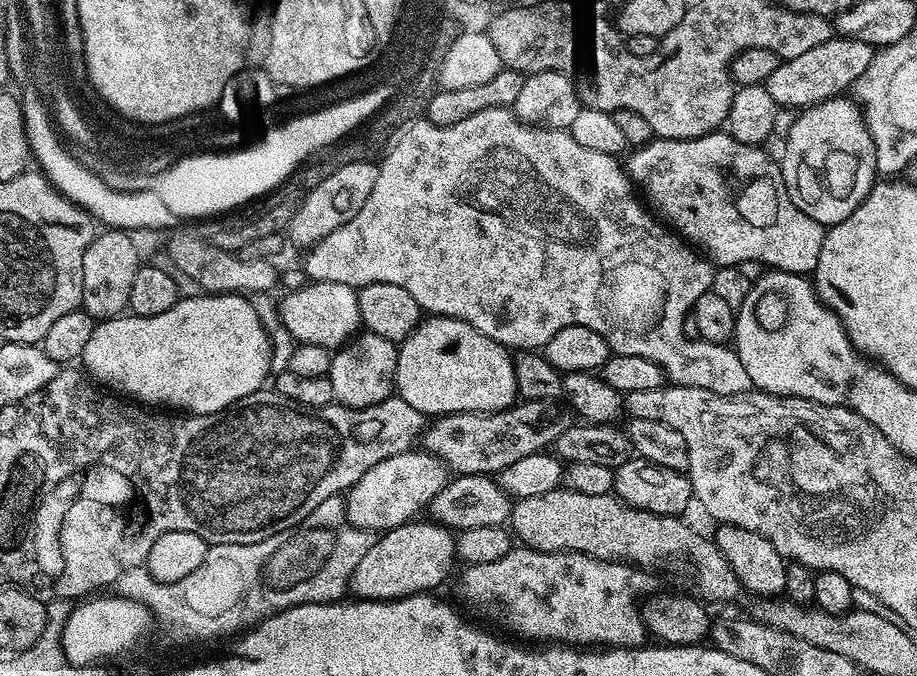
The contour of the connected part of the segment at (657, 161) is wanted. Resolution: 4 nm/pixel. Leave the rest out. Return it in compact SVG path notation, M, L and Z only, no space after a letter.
M717 130L708 136L699 136L693 140L661 140L655 138L637 147L632 153L633 156L626 160L626 171L632 178L632 183L642 193L643 199L646 201L647 207L667 227L675 230L687 243L695 246L701 253L706 254L707 259L716 266L748 266L753 260L756 264L768 264L769 269L777 272L799 272L801 274L815 273L818 266L818 254L820 247L824 241L826 231L825 225L814 222L814 218L810 218L810 214L802 214L799 203L794 199L793 193L789 192L786 182L784 181L784 173L781 165L776 164L770 157L764 153L763 147L754 144L743 144L738 142L734 137L728 135L727 131Z

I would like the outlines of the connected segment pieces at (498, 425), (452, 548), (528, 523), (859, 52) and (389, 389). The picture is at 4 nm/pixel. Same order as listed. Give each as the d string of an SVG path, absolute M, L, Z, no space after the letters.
M525 400L501 412L450 412L433 419L422 433L423 451L431 452L453 473L462 476L474 474L499 474L514 462L526 458L526 454L542 452L553 447L556 438L561 437L574 424L574 416L563 403L554 400Z
M416 518L373 539L370 550L354 570L350 592L362 600L400 600L403 596L428 594L451 574L455 564L458 557L453 529L428 518Z
M566 486L550 490L550 494L537 494L534 498L522 498L512 505L510 531L525 548L539 552L577 552L593 556L599 560L618 560L621 564L630 564L645 570L656 568L684 567L690 575L696 576L695 595L701 601L717 600L724 604L727 600L736 600L742 595L741 584L730 570L730 562L722 554L715 539L699 536L694 529L678 516L663 516L646 510L631 508L627 502L615 494L578 494Z
M833 38L822 42L822 46L813 46L811 50L806 50L806 54L798 54L798 58L781 60L778 68L763 83L764 89L781 109L808 110L813 107L811 104L820 104L839 92L847 93L858 82L858 78L862 78L873 55L871 44L847 38Z
M367 330L351 337L342 348L332 352L332 361L328 371L330 386L334 386L332 395L335 403L344 408L369 408L378 406L396 392L396 367L398 366L398 348L395 343Z

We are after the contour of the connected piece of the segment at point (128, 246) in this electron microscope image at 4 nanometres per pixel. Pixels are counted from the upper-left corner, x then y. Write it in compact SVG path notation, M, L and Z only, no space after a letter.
M104 230L92 237L86 254L82 254L82 308L97 322L111 320L128 308L134 274L142 266L140 252L131 238L127 231Z

